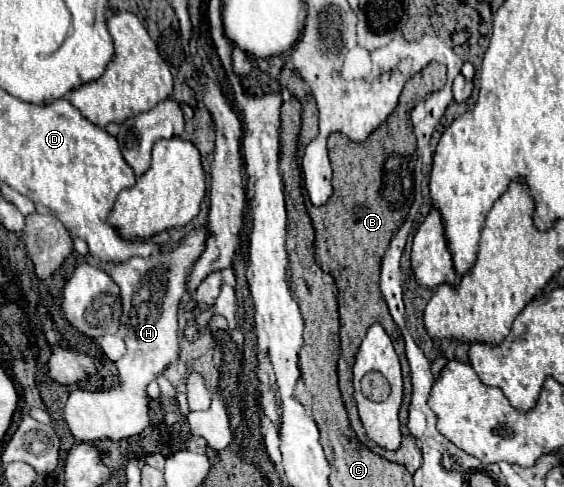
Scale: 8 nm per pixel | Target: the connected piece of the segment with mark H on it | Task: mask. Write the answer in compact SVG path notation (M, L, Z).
M205 225L199 229L193 229L185 239L181 239L175 247L169 251L157 251L149 257L131 257L125 263L105 263L99 259L89 257L87 261L105 273L121 287L121 303L123 303L123 313L121 313L121 323L119 323L119 337L125 341L127 351L125 355L117 361L117 371L119 371L119 385L113 387L111 391L95 391L89 393L85 389L75 389L63 409L65 421L77 441L93 442L100 439L127 439L133 435L139 435L147 425L149 425L149 413L147 413L147 383L155 379L157 373L163 373L171 363L175 363L179 355L179 323L177 323L177 311L181 305L181 297L185 293L185 283L187 277L197 263L197 257L201 257L201 249L205 249Z

